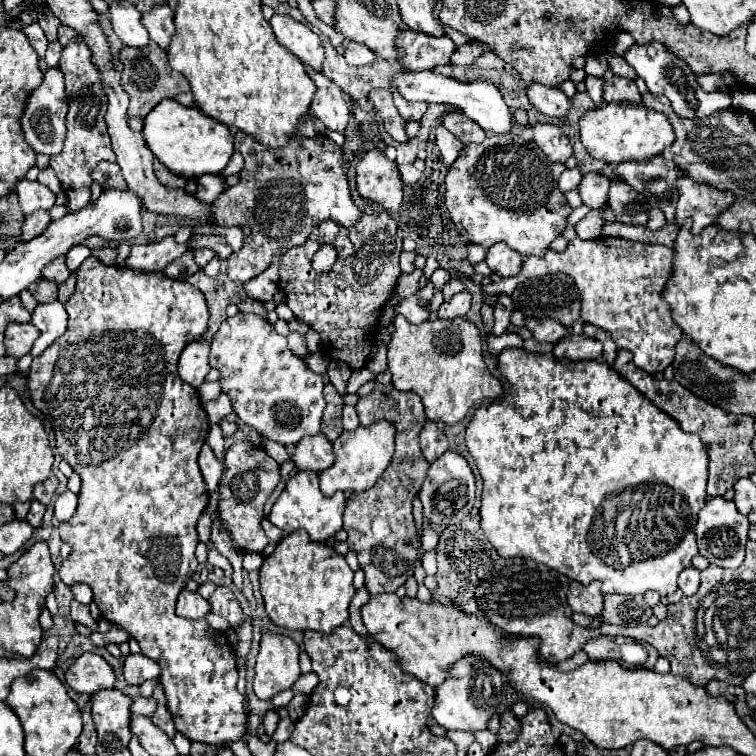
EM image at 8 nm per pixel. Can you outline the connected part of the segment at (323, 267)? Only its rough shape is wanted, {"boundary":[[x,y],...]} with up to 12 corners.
{"boundary":[[332,245],[320,247],[312,265],[324,273],[336,261],[336,249]]}

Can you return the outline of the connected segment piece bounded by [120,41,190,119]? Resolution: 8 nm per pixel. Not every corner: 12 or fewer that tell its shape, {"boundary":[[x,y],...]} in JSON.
{"boundary":[[124,47],[122,87],[130,117],[190,91],[166,51]]}

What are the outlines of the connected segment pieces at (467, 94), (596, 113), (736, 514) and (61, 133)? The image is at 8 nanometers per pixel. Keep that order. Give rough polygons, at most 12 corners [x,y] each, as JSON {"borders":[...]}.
{"borders":[[[432,71],[392,77],[406,101],[462,109],[504,135],[512,115],[486,81],[460,83]],[[610,103],[584,113],[594,159],[648,161],[674,143],[664,113]],[[724,497],[698,513],[696,543],[708,563],[738,569],[748,519]],[[48,69],[22,115],[36,153],[62,151],[64,75]]]}

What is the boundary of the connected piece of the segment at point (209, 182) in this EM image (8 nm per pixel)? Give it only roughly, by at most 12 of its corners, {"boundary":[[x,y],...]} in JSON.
{"boundary":[[220,175],[196,179],[198,201],[212,203],[226,187]]}

